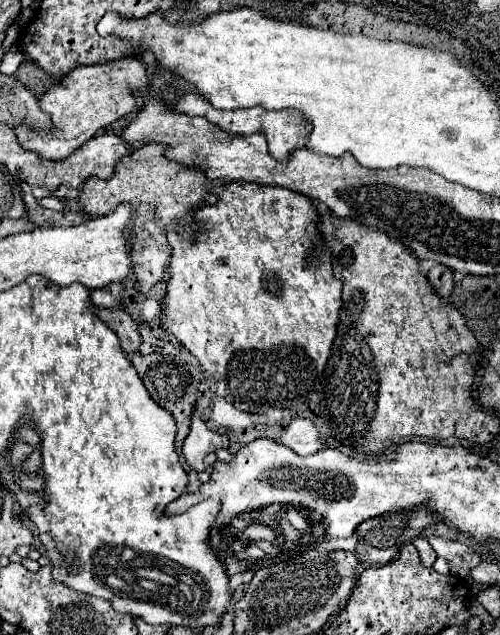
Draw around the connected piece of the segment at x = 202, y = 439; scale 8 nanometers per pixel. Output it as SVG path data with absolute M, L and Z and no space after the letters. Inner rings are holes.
M193 417L191 431L189 431L189 435L183 443L183 455L185 455L187 465L195 471L203 471L205 469L205 465L203 465L205 455L217 451L219 447L227 449L229 439L221 433L215 433L211 429L207 429L207 425L199 417Z

